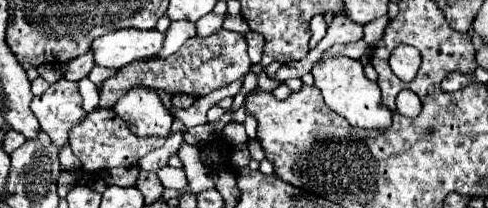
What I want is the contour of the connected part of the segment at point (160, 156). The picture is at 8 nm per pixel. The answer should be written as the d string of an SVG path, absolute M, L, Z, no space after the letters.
M172 131L172 133L170 133L170 139L166 139L166 143L164 143L160 149L148 153L146 157L142 157L142 159L138 161L138 169L158 171L158 167L166 165L166 163L168 163L168 157L178 151L182 139L184 139L184 131Z

